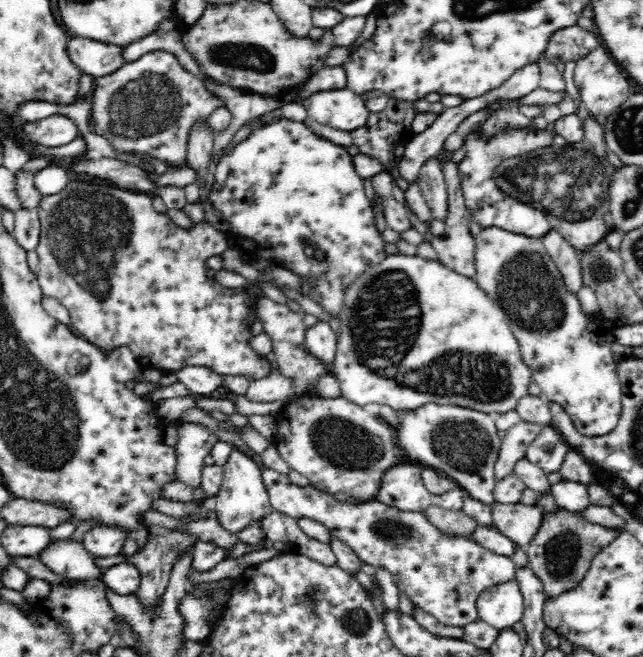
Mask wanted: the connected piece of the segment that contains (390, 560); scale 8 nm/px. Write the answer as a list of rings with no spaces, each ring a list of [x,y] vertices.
[[[258,460],[261,479],[274,511],[292,518],[308,516],[320,521],[331,535],[350,546],[360,560],[382,565],[393,574],[394,582],[415,606],[422,607],[438,622],[463,626],[478,619],[476,601],[484,589],[515,580],[516,565],[511,557],[486,550],[462,536],[446,536],[426,520],[423,512],[402,512],[377,498],[353,505],[336,501],[332,494],[318,488],[296,486],[287,474]]]

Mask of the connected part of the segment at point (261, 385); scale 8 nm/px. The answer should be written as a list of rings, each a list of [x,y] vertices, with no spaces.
[[[280,371],[275,372],[267,378],[260,381],[252,381],[243,397],[250,402],[271,403],[275,400],[294,398],[293,386],[286,377],[282,377]]]

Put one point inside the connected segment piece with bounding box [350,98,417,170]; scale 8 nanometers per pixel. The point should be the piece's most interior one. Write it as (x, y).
(385, 135)

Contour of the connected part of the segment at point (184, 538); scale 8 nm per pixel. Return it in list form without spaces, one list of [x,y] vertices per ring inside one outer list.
[[[151,528],[149,535],[147,536],[145,545],[141,550],[134,555],[124,555],[123,553],[117,554],[116,556],[92,556],[92,562],[101,571],[106,571],[112,566],[122,563],[124,561],[135,564],[140,570],[141,581],[138,590],[135,592],[136,597],[140,597],[144,601],[144,605],[153,605],[160,597],[161,594],[166,590],[167,584],[171,580],[171,575],[178,560],[188,554],[190,550],[193,550],[193,546],[199,538],[196,535],[192,535],[188,530],[184,528]]]

